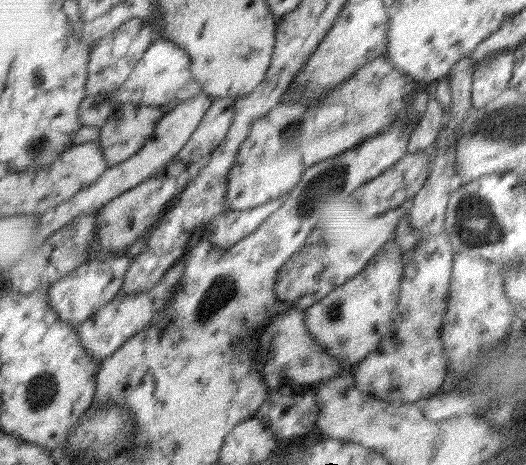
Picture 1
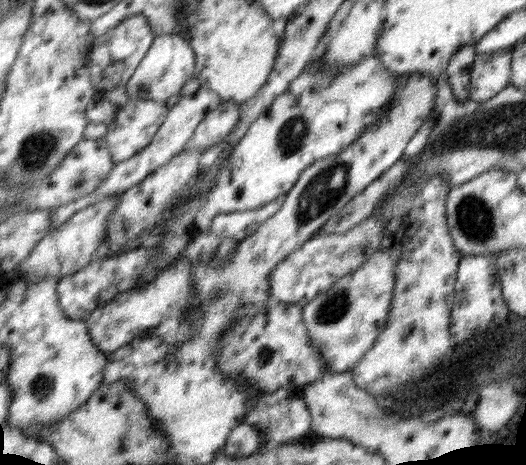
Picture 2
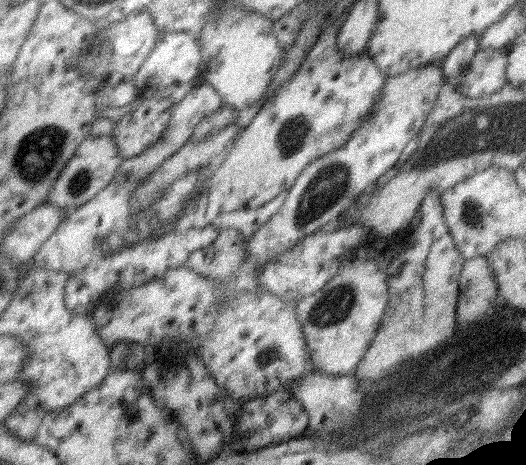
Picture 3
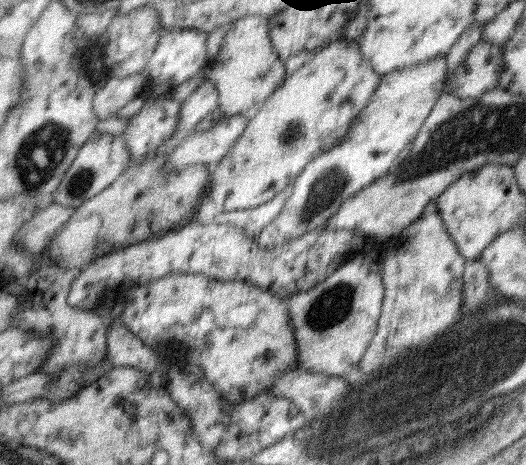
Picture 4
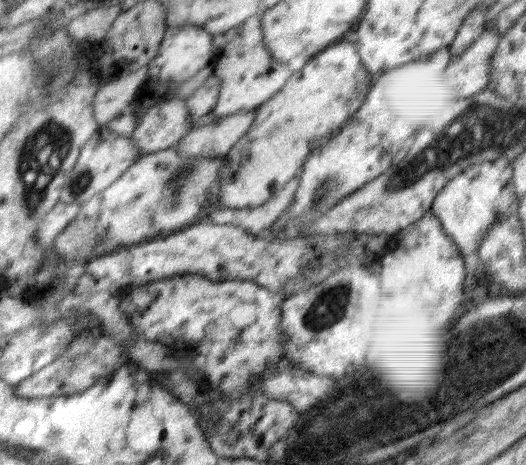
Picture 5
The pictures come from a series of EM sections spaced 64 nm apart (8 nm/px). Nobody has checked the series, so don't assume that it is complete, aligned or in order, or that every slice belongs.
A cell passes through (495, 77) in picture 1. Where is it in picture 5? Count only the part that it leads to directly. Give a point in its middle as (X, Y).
(465, 77)

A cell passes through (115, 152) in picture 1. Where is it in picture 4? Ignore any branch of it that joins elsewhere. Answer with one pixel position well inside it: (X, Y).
(157, 121)

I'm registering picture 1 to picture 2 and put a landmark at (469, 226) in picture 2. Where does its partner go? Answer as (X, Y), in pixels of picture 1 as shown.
(469, 226)

